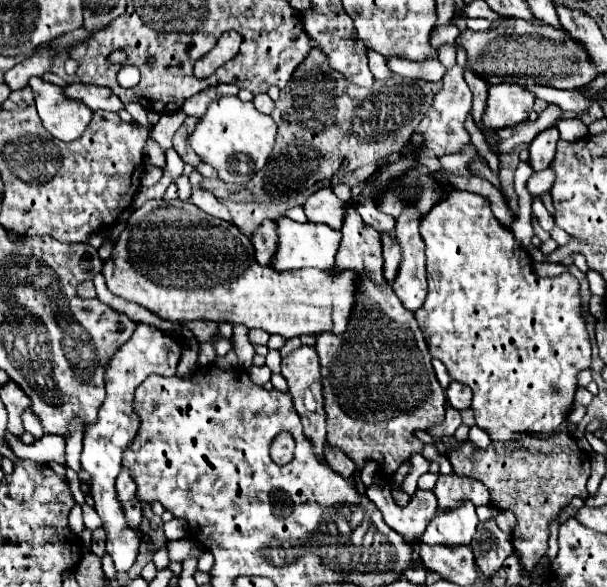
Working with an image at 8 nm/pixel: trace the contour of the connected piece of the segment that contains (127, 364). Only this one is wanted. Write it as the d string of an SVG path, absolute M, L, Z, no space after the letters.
M136 323L134 335L130 337L130 341L126 341L126 345L122 345L122 349L118 349L118 353L110 361L110 369L106 369L106 399L98 413L98 423L85 428L84 434L88 434L88 439L84 439L84 451L82 451L80 463L82 463L82 469L92 477L90 487L92 487L94 507L102 519L102 525L106 531L106 547L108 547L108 553L112 555L118 571L130 569L130 565L136 561L138 547L142 541L142 533L128 527L124 509L122 509L116 489L114 489L114 481L122 467L120 465L122 451L132 443L132 439L136 437L136 431L140 427L140 419L132 407L134 391L136 391L138 383L142 383L152 373L172 377L176 373L176 365L182 357L182 351L184 351L182 341L176 335L164 333L154 325Z

